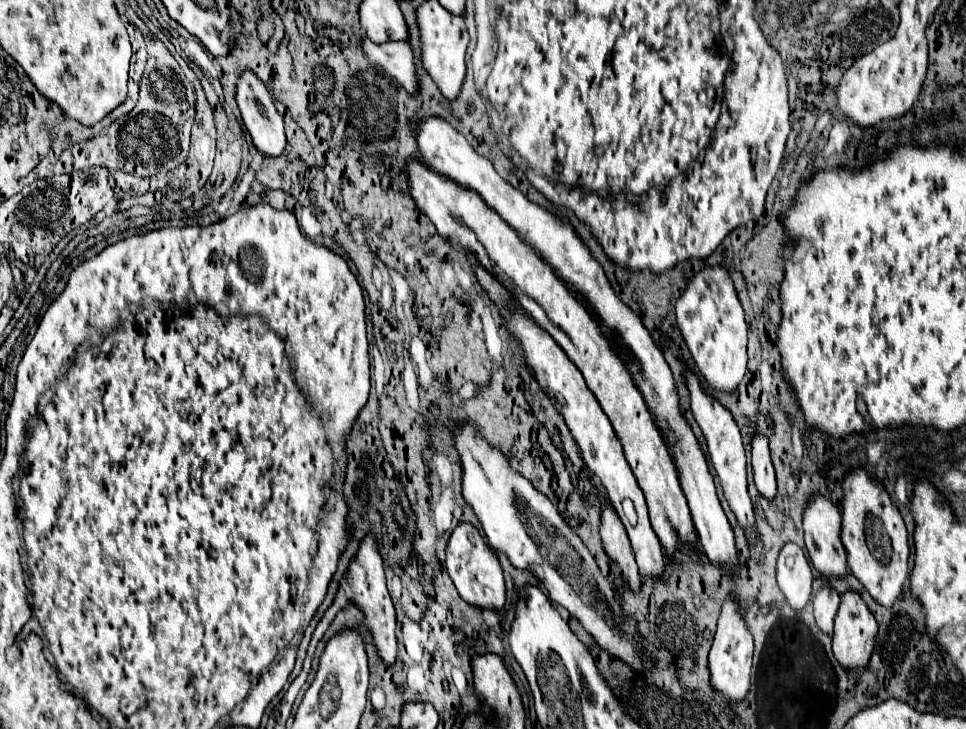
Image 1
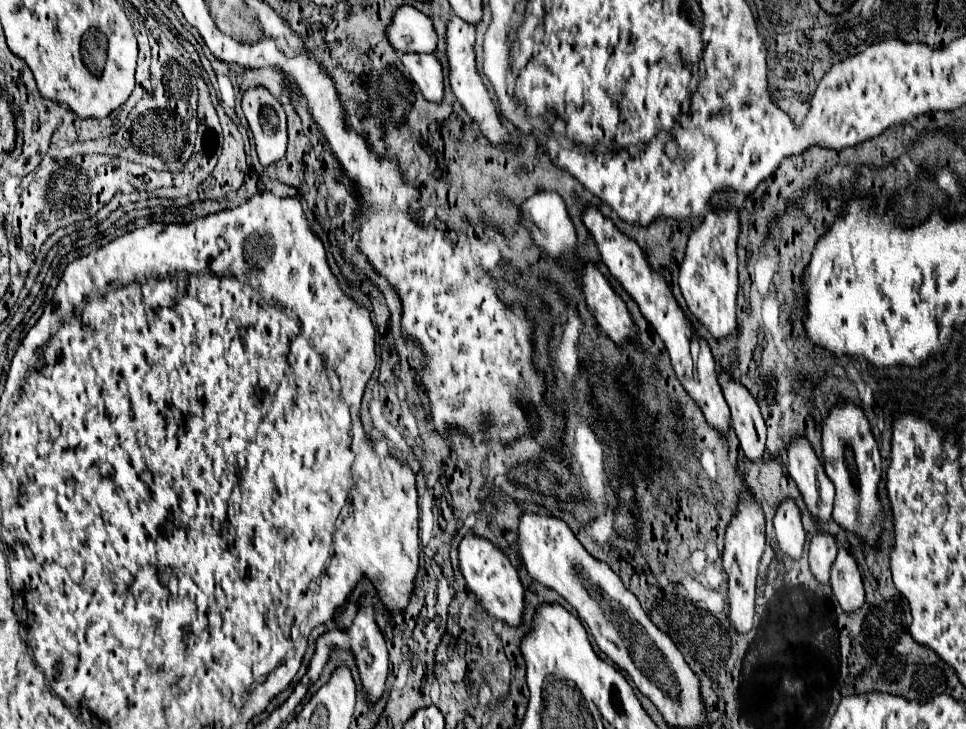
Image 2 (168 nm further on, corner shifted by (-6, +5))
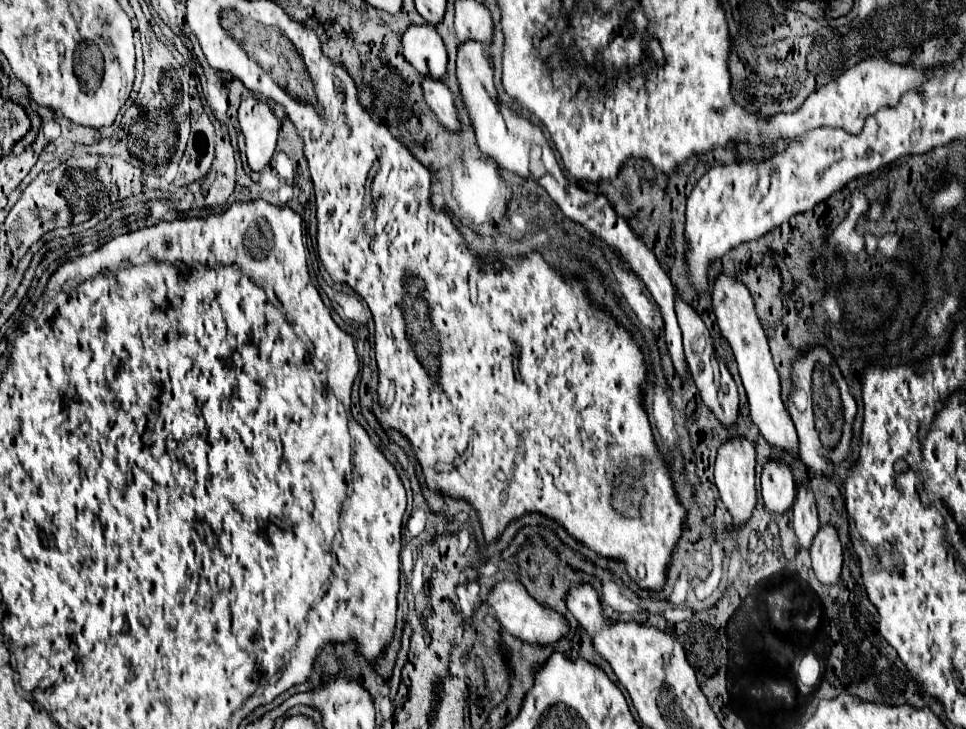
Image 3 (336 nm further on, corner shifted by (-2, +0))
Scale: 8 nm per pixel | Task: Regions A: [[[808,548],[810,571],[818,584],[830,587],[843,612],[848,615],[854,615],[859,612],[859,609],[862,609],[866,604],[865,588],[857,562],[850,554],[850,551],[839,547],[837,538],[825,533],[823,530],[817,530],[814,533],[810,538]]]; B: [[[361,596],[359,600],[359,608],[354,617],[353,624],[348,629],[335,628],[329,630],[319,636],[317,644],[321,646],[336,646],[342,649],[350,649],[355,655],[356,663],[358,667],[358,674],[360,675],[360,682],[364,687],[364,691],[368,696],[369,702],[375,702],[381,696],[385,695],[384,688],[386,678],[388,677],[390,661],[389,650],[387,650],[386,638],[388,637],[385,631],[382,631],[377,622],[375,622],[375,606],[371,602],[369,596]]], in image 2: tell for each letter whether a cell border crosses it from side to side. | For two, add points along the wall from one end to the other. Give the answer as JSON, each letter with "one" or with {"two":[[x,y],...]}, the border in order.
{"A":{"two":[[838,546],[836,556],[831,564],[830,586]]},"B":"one"}

